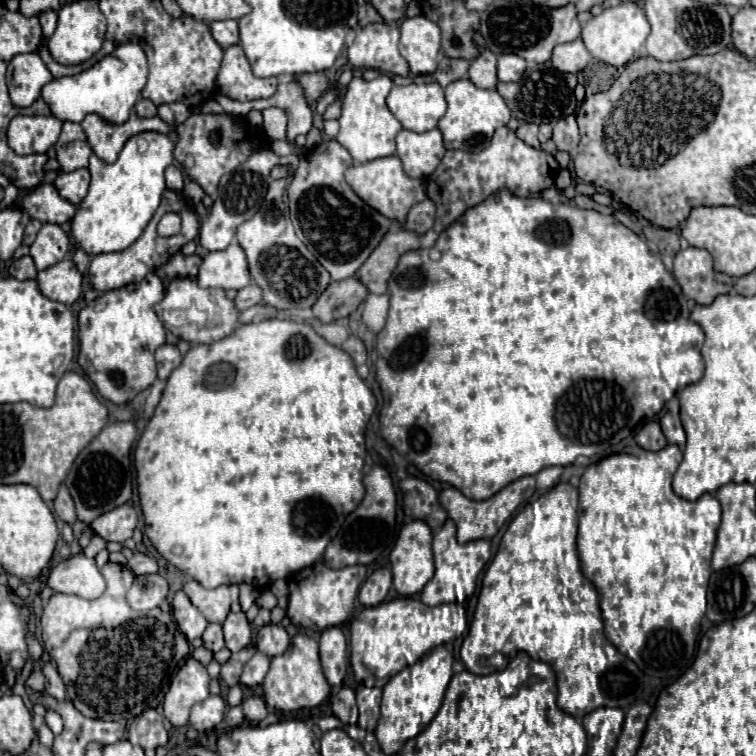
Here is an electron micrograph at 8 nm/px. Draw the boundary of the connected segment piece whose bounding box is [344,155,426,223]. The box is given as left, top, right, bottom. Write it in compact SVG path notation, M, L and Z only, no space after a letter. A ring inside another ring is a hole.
M396 155L380 157L380 159L374 159L374 161L362 163L362 165L352 165L344 173L344 177L346 177L346 183L356 191L356 195L362 201L366 201L372 209L380 211L388 219L396 219L396 221L402 221L402 223L404 223L410 207L426 199L424 181L404 175L404 171L400 167L400 159L396 159Z

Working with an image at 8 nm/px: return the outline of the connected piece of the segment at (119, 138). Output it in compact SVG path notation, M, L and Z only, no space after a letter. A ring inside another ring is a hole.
M130 113L128 121L122 125L106 123L98 115L86 115L82 121L82 129L88 137L88 145L92 147L94 155L98 155L104 163L114 163L124 143L142 131L156 131L156 133L170 133L174 131L172 125L164 123L160 117L138 117L136 113Z

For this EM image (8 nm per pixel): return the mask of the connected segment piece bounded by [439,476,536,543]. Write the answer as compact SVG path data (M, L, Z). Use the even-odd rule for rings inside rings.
M524 476L506 485L502 491L498 491L494 497L484 499L484 501L472 501L464 497L458 489L446 487L439 493L439 503L446 509L448 517L456 523L458 527L458 541L474 541L474 539L490 539L498 533L498 529L512 517L512 513L518 509L527 499L531 497L536 489L534 476Z

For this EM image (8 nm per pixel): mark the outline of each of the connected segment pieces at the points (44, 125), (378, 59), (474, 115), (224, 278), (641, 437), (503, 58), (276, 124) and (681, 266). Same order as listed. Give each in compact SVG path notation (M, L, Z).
M18 115L8 125L8 145L18 155L32 155L32 153L46 153L58 139L62 131L62 121L56 117L26 117Z
M372 23L362 27L354 43L348 47L348 61L354 67L376 69L388 75L408 75L408 63L398 51L400 29L388 23Z
M458 79L452 81L444 89L444 97L448 103L448 109L444 117L438 123L440 133L444 135L444 147L448 149L460 149L460 151L482 151L488 147L494 131L498 127L504 127L510 119L508 105L494 89L480 89L470 79Z
M234 241L224 251L208 253L196 275L200 287L220 287L220 289L242 289L252 283L248 273L248 261L242 247Z
M658 421L644 423L642 429L636 433L636 443L646 451L660 451L660 449L664 449L668 445Z
M500 55L498 57L498 79L500 81L516 81L522 77L526 69L526 61L520 59L518 55Z
M264 109L264 131L272 137L272 139L282 139L286 133L286 115L284 111L272 111L272 109Z
M686 247L674 257L674 277L684 295L698 305L710 305L720 293L728 293L730 287L716 281L712 269L712 257L706 249Z

